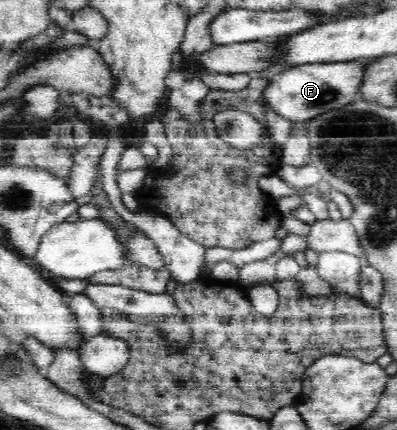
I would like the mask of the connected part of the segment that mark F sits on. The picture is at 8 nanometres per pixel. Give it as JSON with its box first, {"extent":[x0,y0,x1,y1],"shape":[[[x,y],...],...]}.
{"extent":[263,59,364,123],"shape":[[[364,59],[348,62],[310,63],[287,67],[275,72],[265,91],[263,105],[268,111],[276,111],[280,117],[302,123],[310,121],[327,110],[339,109],[359,97],[364,79]]]}

